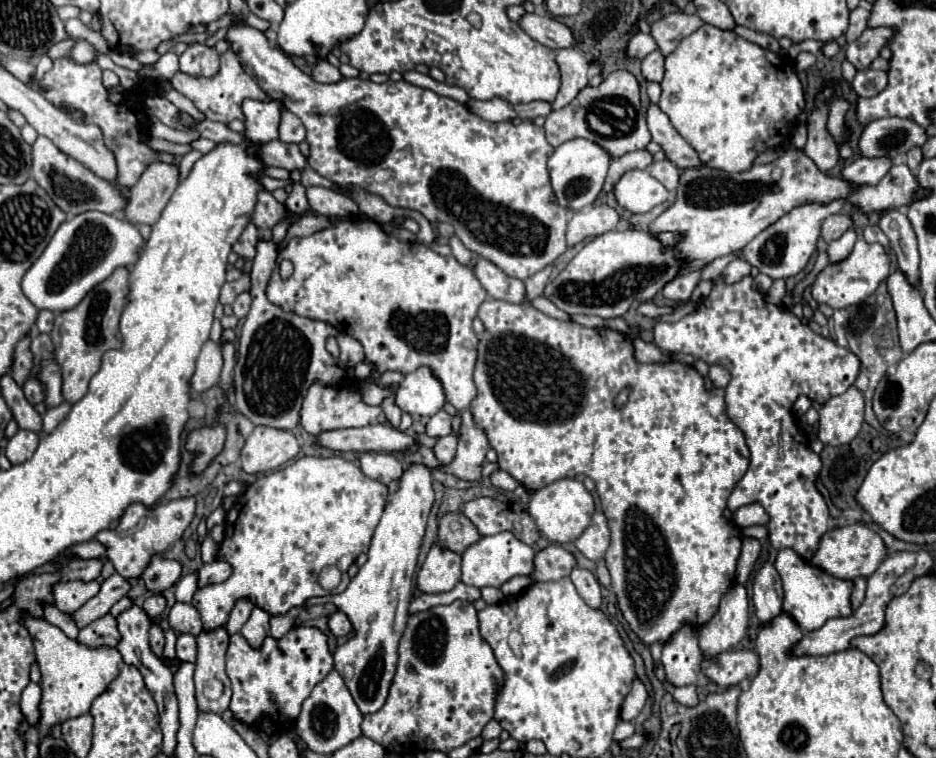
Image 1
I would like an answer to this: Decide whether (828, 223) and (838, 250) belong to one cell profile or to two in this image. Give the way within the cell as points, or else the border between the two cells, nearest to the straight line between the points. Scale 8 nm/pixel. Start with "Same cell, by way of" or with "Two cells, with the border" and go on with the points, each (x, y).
Two cells, with the border (828, 243), (831, 243), (833, 240), (836, 240), (837, 238), (840, 238), (849, 228), (852, 227)

